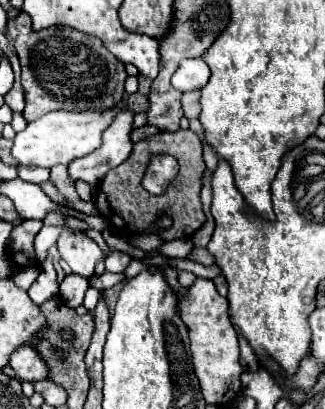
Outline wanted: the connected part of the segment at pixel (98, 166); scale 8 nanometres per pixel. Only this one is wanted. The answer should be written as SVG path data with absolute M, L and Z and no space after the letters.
M124 106L124 110L120 110L114 116L112 124L104 130L102 144L98 146L98 150L70 162L68 166L70 176L74 180L84 180L88 184L98 186L100 178L104 178L108 170L120 166L128 158L132 150L132 140L130 140L132 124L134 124L134 112L128 106Z

